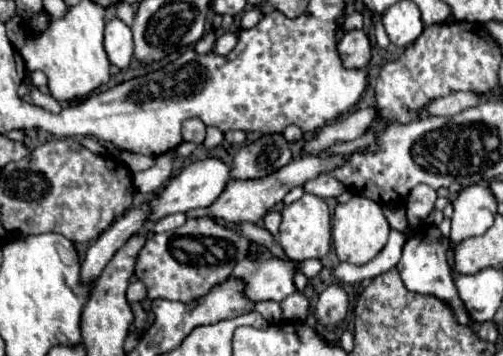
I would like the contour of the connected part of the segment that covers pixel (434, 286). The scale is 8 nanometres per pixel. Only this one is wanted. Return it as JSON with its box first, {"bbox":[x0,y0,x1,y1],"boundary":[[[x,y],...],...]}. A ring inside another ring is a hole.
{"bbox":[397,226,473,326],"boundary":[[[423,226],[423,228],[415,230],[411,234],[411,238],[407,240],[397,268],[401,272],[401,278],[407,286],[407,290],[419,292],[419,294],[429,294],[429,296],[435,296],[435,298],[447,302],[453,308],[457,322],[463,324],[463,326],[471,326],[473,324],[471,316],[467,314],[467,308],[463,306],[463,302],[457,294],[455,282],[453,282],[453,276],[451,276],[451,268],[447,264],[447,254],[445,254],[447,248],[449,248],[449,242],[439,234],[437,226]]]}

